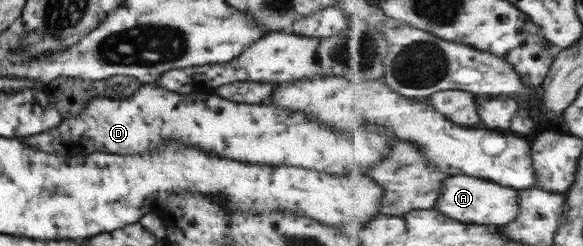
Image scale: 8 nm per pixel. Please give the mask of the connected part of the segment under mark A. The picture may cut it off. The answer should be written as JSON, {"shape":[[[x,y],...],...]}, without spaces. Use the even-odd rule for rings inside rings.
{"shape":[[[471,175],[450,176],[442,185],[441,197],[438,198],[436,209],[441,211],[446,218],[458,220],[464,224],[480,226],[504,226],[518,219],[521,214],[520,191],[512,187],[490,182],[486,179],[472,177]]]}

